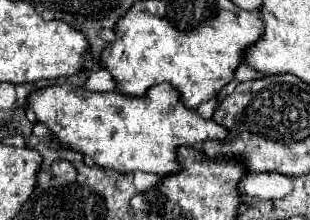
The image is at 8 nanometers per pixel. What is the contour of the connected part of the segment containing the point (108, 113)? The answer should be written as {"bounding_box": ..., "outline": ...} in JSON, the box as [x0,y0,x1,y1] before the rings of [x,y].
{"bounding_box":[27,84,227,176],"outline":[[[55,84],[33,90],[27,102],[37,114],[37,122],[51,130],[55,142],[67,144],[71,150],[91,156],[97,166],[121,174],[141,170],[167,176],[179,172],[175,156],[179,146],[195,146],[205,140],[223,140],[227,136],[223,126],[185,108],[169,84],[155,84],[145,96],[137,98],[129,98],[121,92],[99,94],[69,84]]]}

